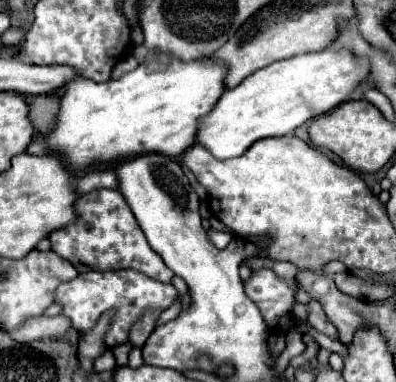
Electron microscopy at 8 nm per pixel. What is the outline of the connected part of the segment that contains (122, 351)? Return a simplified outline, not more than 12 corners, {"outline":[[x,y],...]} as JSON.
{"outline":[[122,343],[112,347],[116,357],[116,365],[128,363],[130,343]]}

